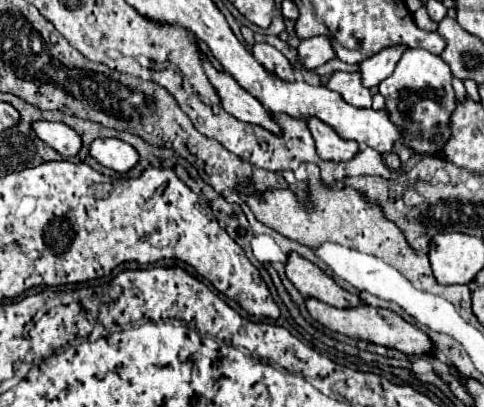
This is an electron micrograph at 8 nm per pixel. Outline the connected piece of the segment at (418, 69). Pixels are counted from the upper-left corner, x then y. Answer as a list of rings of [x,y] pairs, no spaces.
[[[407,49],[391,77],[379,83],[379,93],[387,101],[391,119],[403,127],[403,145],[415,153],[435,153],[447,141],[447,119],[455,109],[451,69],[439,55],[425,49]]]

